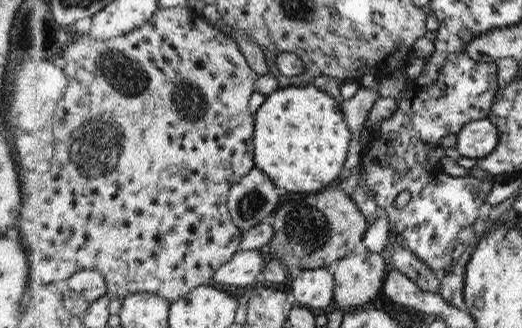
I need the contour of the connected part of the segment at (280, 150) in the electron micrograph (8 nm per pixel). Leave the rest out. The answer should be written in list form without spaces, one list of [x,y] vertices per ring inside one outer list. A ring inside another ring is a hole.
[[[313,85],[280,88],[267,97],[256,116],[256,167],[275,179],[283,192],[317,193],[340,175],[352,135],[331,95]]]

